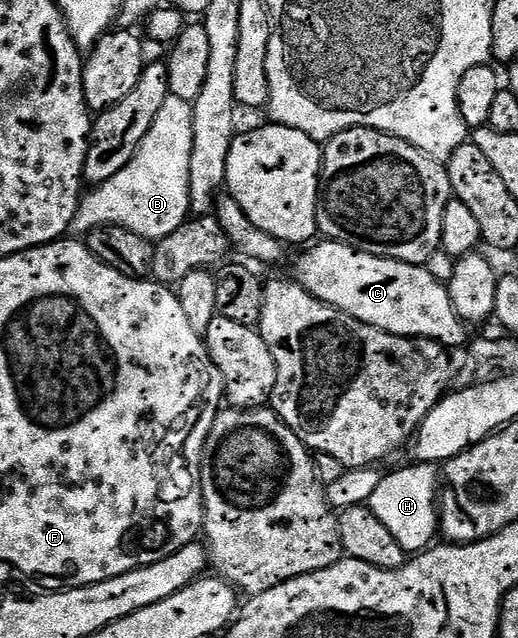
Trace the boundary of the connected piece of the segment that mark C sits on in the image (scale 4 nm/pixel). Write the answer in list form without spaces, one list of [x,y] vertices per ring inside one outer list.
[[[331,240],[317,241],[305,250],[308,251],[296,262],[294,281],[310,292],[310,296],[337,306],[342,312],[382,332],[407,338],[429,338],[445,348],[465,345],[466,326],[458,312],[454,312],[447,285],[434,280],[427,265],[415,266],[374,256]]]

